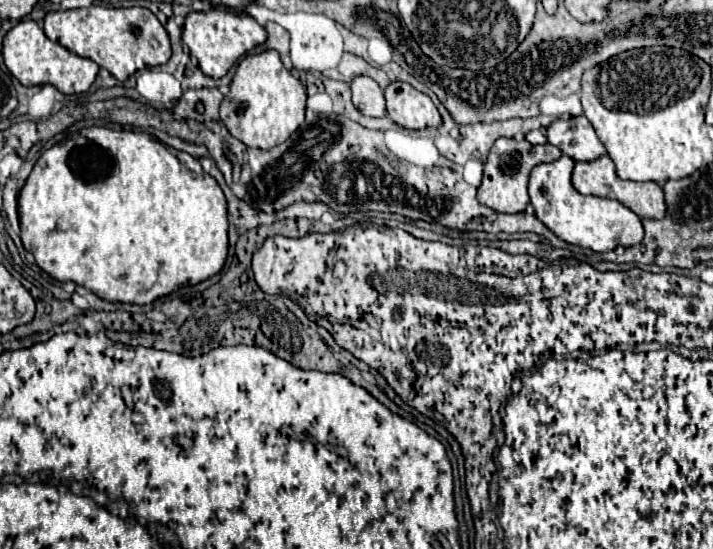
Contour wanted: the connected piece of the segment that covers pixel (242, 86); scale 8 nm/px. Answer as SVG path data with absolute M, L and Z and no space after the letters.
M261 52L245 56L237 72L231 80L229 94L221 102L221 120L243 144L249 148L269 150L281 142L285 142L295 128L299 128L305 120L305 88L297 76L293 76L283 64L277 52Z

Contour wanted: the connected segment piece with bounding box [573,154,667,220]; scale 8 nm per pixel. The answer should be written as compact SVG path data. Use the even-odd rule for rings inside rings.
M605 154L597 160L591 162L577 162L573 168L573 186L581 194L593 194L601 198L611 198L621 202L623 206L631 208L639 218L663 218L667 214L667 204L665 204L665 194L663 188L657 182L631 182L631 180L621 180L615 174L615 164L613 160Z

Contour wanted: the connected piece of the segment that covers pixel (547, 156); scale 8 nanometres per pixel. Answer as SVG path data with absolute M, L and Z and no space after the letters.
M499 138L485 162L483 170L483 182L477 190L477 200L485 206L489 206L495 212L503 214L515 214L515 212L525 212L529 204L529 194L527 194L527 184L529 184L529 174L531 170L541 164L541 162L553 162L559 160L563 152L553 146L553 144L543 144L543 146L533 146L527 140L513 140L513 138Z

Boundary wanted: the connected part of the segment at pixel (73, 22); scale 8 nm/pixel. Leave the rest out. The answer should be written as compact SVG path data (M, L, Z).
M91 4L87 8L49 12L43 20L43 30L49 40L59 42L77 56L93 60L99 68L109 70L109 74L119 82L125 82L141 68L161 66L171 58L167 30L151 10L141 6L103 8Z

